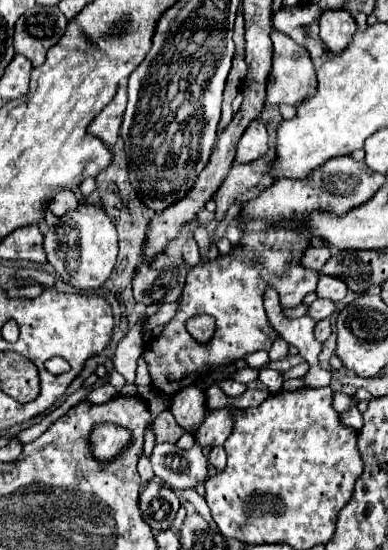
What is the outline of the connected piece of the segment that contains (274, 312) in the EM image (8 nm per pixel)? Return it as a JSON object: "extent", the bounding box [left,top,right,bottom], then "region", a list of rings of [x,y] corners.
{"extent":[265,290,321,364],"region":[[[267,290],[265,292],[265,310],[269,316],[269,322],[273,324],[273,328],[281,334],[281,338],[289,344],[295,346],[301,354],[303,360],[307,360],[309,364],[317,364],[317,356],[321,354],[321,342],[315,340],[313,336],[313,328],[315,328],[315,320],[309,316],[303,318],[287,318],[281,312],[279,306],[279,296],[275,290]]]}

